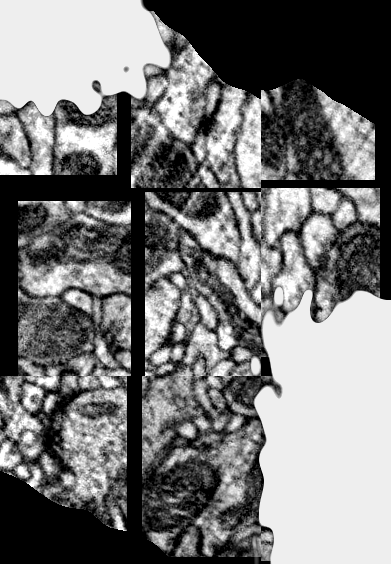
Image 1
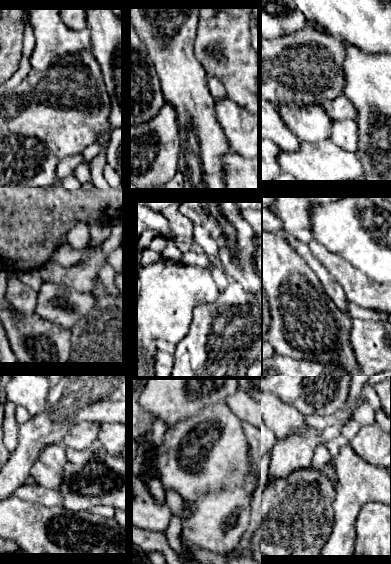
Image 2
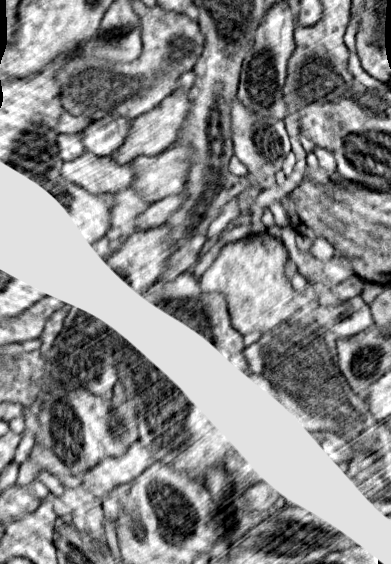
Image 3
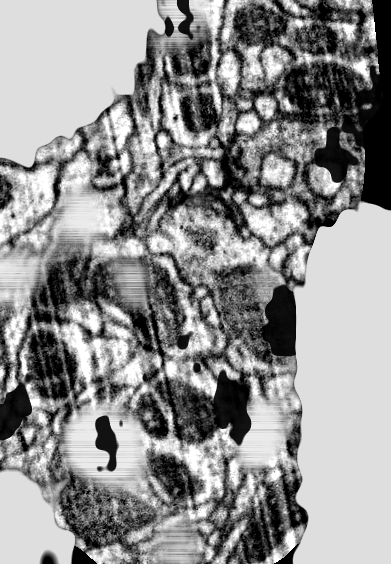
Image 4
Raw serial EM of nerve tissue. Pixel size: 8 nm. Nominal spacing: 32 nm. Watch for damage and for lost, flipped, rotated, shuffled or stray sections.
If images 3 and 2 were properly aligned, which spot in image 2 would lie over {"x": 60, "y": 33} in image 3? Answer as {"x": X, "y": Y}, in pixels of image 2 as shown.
{"x": 332, "y": 4}

